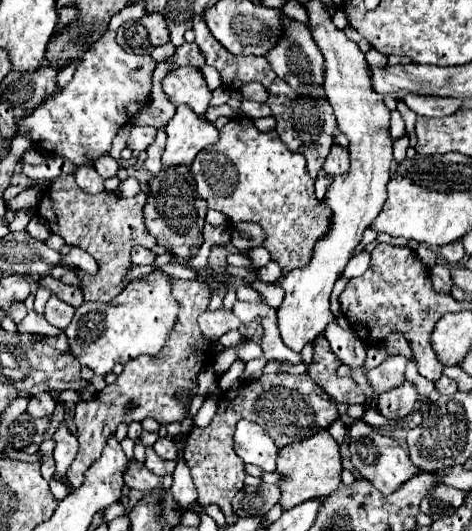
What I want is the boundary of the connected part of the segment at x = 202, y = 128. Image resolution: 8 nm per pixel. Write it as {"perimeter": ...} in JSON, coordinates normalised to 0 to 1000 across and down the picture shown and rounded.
{"perimeter":[[[392,198],[375,202],[371,220],[350,239],[354,277],[345,288],[345,315],[396,311],[405,315],[413,292],[464,262],[456,235],[405,213]]]}

